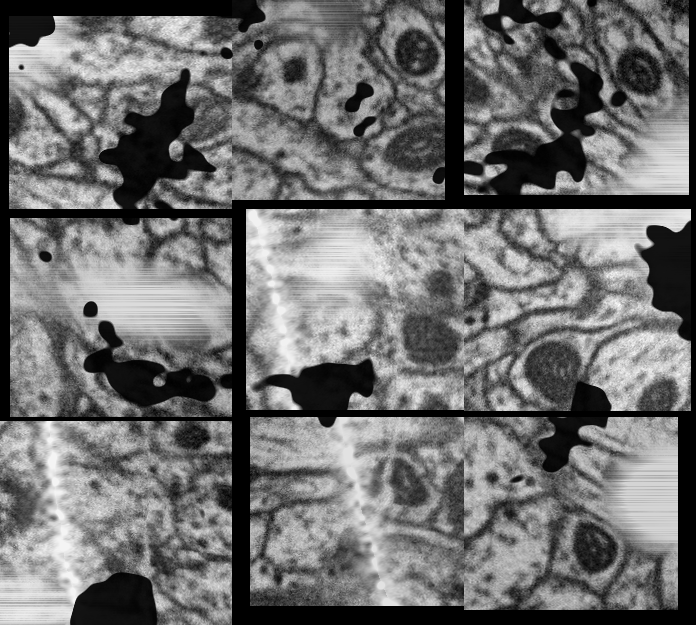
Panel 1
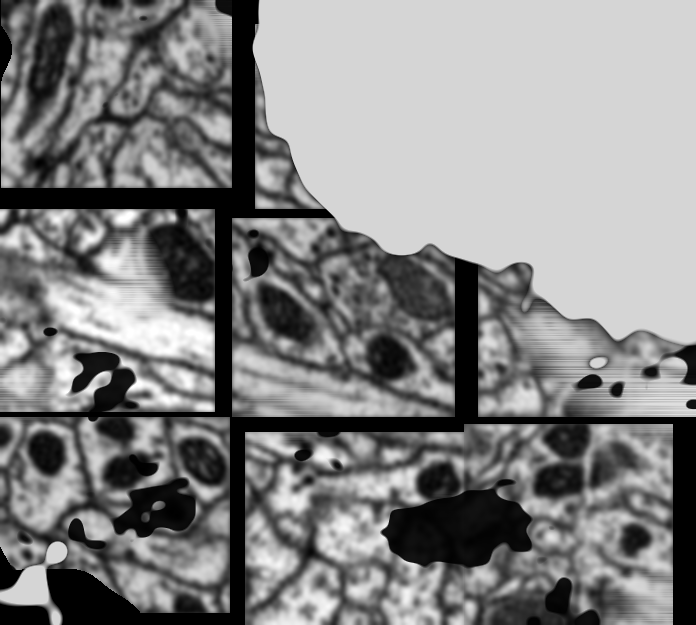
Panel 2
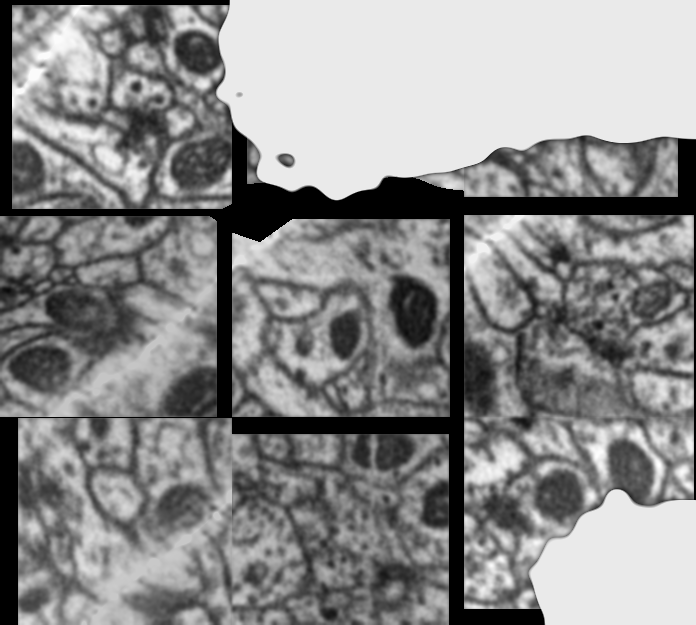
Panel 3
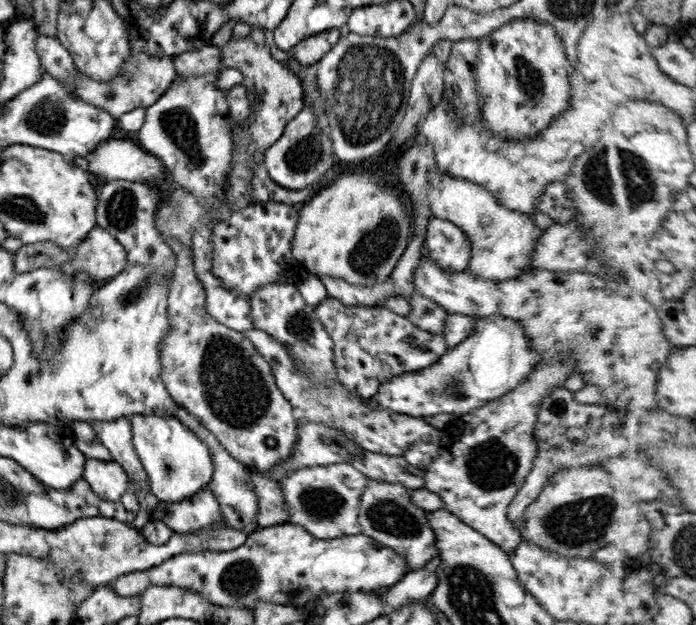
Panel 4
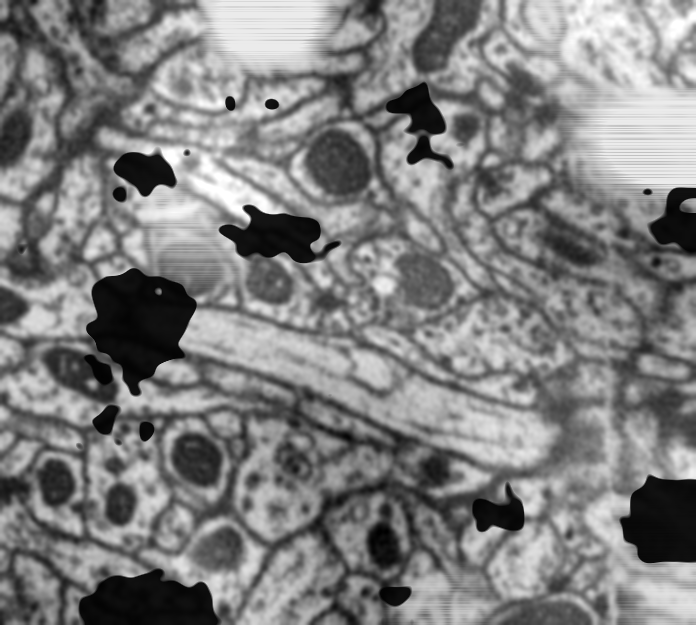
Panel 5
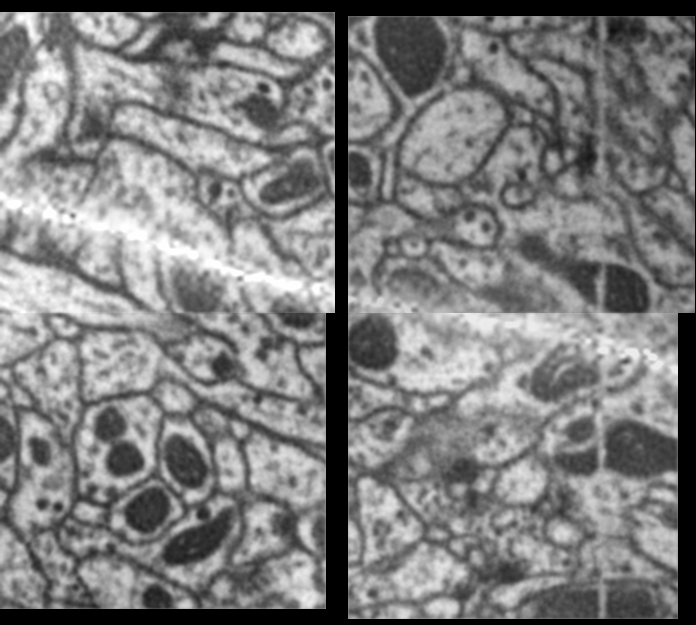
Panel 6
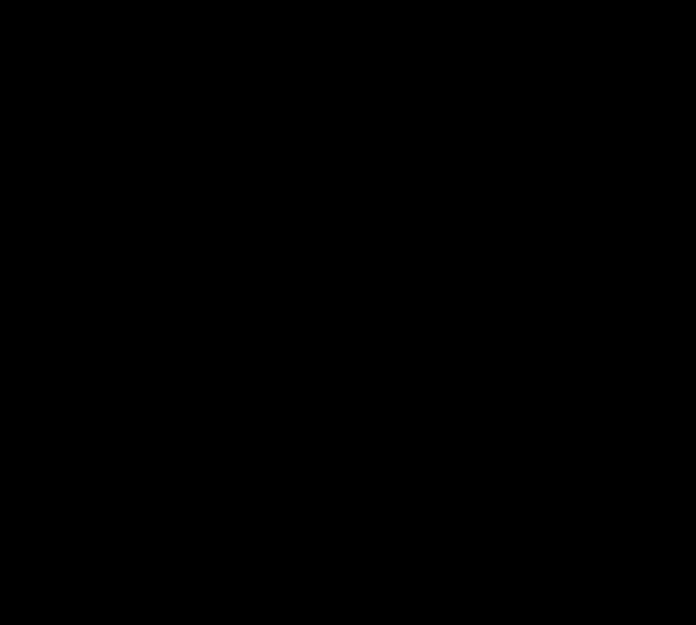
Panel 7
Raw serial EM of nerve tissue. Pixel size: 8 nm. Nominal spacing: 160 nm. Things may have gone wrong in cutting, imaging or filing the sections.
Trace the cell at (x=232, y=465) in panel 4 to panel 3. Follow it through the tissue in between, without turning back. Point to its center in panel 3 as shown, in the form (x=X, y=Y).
(x=216, y=598)

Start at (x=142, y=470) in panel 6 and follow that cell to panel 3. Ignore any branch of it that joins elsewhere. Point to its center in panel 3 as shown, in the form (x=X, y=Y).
(x=142, y=99)

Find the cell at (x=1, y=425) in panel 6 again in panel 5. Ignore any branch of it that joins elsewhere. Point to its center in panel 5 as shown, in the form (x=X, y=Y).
(x=9, y=468)

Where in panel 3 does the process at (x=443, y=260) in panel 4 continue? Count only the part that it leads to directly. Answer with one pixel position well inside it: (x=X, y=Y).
(x=271, y=441)

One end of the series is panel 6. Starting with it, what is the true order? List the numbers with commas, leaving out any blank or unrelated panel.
6, 2, 5, 1, 3, 4

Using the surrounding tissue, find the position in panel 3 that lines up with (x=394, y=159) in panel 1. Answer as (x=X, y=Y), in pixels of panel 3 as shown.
(x=185, y=162)

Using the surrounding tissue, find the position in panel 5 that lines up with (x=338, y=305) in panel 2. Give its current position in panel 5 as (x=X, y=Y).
(x=345, y=288)

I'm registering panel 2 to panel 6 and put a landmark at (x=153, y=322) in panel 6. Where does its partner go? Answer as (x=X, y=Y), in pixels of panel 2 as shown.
(x=149, y=334)

